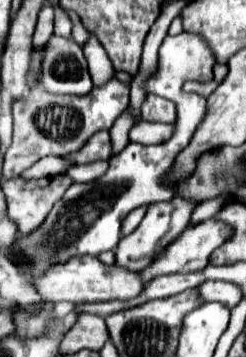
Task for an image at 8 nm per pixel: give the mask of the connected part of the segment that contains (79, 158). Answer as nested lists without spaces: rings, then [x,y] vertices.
[[[97,132],[79,152],[65,154],[63,158],[69,160],[71,164],[87,164],[93,160],[109,160],[111,156],[111,142],[109,142],[109,132]]]

